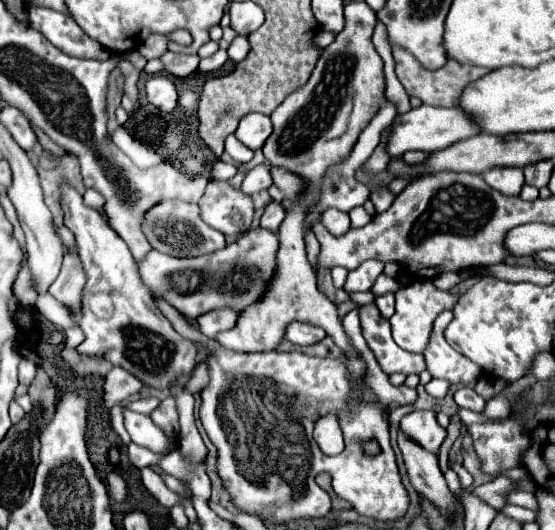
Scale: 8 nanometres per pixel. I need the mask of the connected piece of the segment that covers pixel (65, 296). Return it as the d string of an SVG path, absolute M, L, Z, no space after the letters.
M67 253L63 259L61 273L49 287L49 293L63 305L69 305L69 309L81 309L83 285L85 285L85 273L81 261L77 255Z

